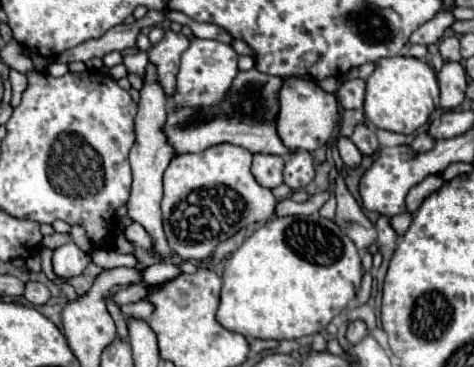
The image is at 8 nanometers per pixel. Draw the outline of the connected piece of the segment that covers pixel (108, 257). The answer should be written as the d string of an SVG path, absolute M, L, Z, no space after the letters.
M96 249L90 254L91 261L104 269L132 267L137 259L130 254L118 254L110 249Z

